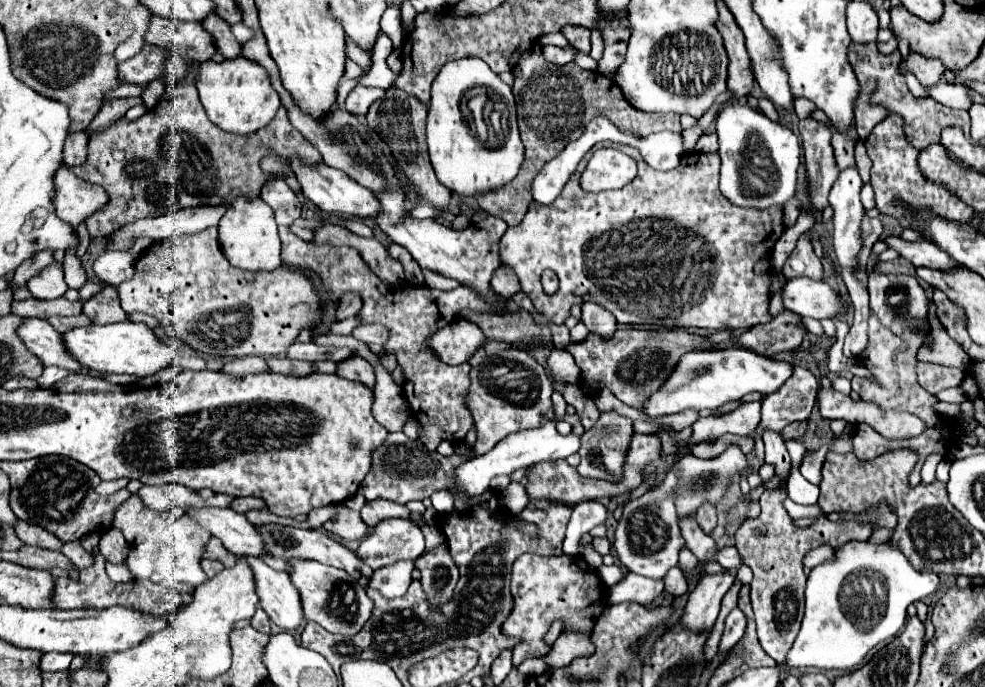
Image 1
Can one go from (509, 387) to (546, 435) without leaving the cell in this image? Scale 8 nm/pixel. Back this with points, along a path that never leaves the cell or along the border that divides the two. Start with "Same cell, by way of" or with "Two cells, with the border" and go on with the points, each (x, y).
Two cells, with the border (475, 455), (485, 455), (485, 452), (491, 451), (495, 444), (498, 444), (508, 435), (542, 427), (543, 424), (551, 420), (557, 421)

